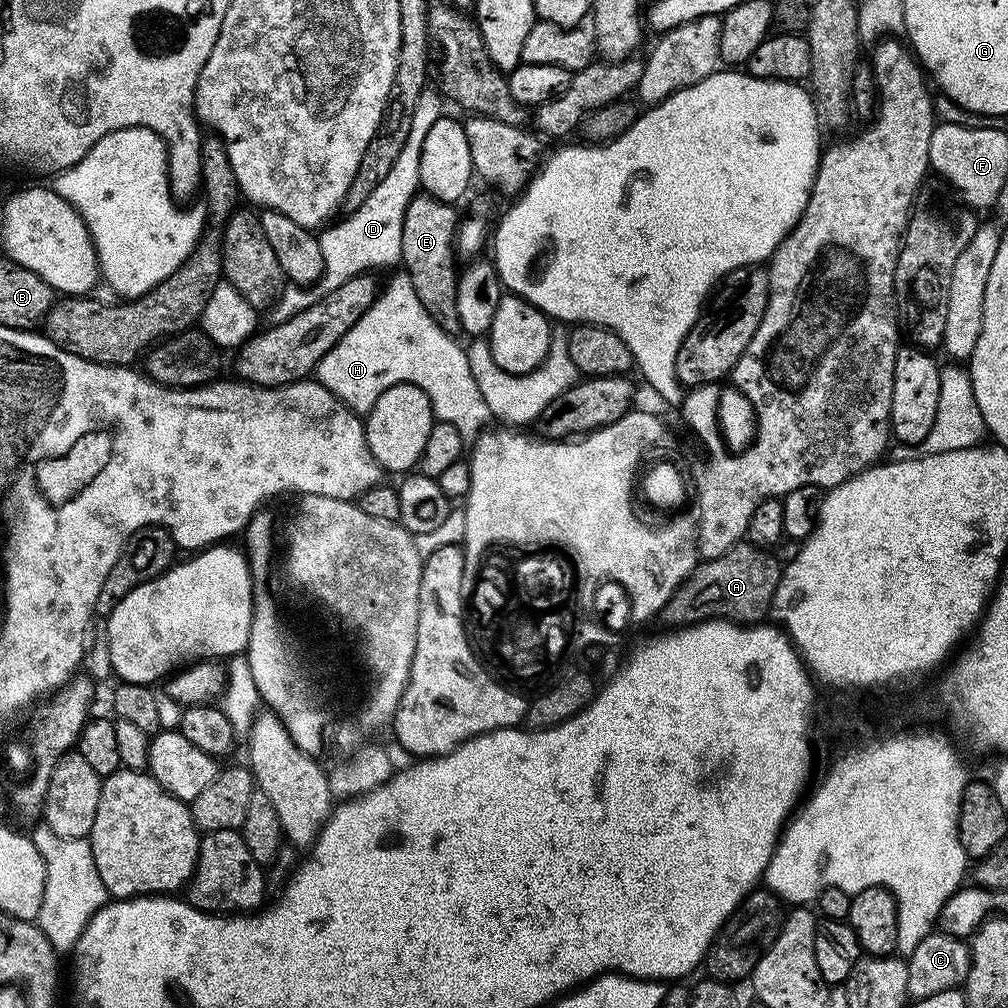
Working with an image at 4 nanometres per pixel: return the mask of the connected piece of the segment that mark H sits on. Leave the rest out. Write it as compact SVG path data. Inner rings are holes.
M400 272L389 282L385 290L383 287L371 307L360 316L358 323L319 361L315 371L316 379L357 414L368 413L374 402L390 386L416 385L431 398L433 417L441 423L454 426L464 441L470 442L480 434L487 425L485 423L491 421L491 408L479 379L474 378L467 354L455 340L455 337L434 322L432 315L418 301L412 280L407 273Z

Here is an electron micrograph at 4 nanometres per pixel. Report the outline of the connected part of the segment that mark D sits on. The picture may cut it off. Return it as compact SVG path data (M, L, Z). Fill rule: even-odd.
M425 90L420 93L418 106L414 106L414 118L410 122L410 134L406 137L406 146L402 146L402 154L398 154L398 162L390 166L390 174L386 174L386 178L378 182L378 190L374 190L374 194L370 194L370 198L366 198L366 202L362 202L358 210L347 213L343 217L345 220L337 219L329 223L319 233L318 239L324 263L322 284L325 284L325 289L340 288L356 276L371 273L373 271L371 268L388 268L392 263L400 260L406 206L410 206L412 197L417 195L420 188L422 142L426 142L426 134L430 134L430 126L434 126L434 122L438 122L440 117L445 115L444 107L446 104L439 91Z

